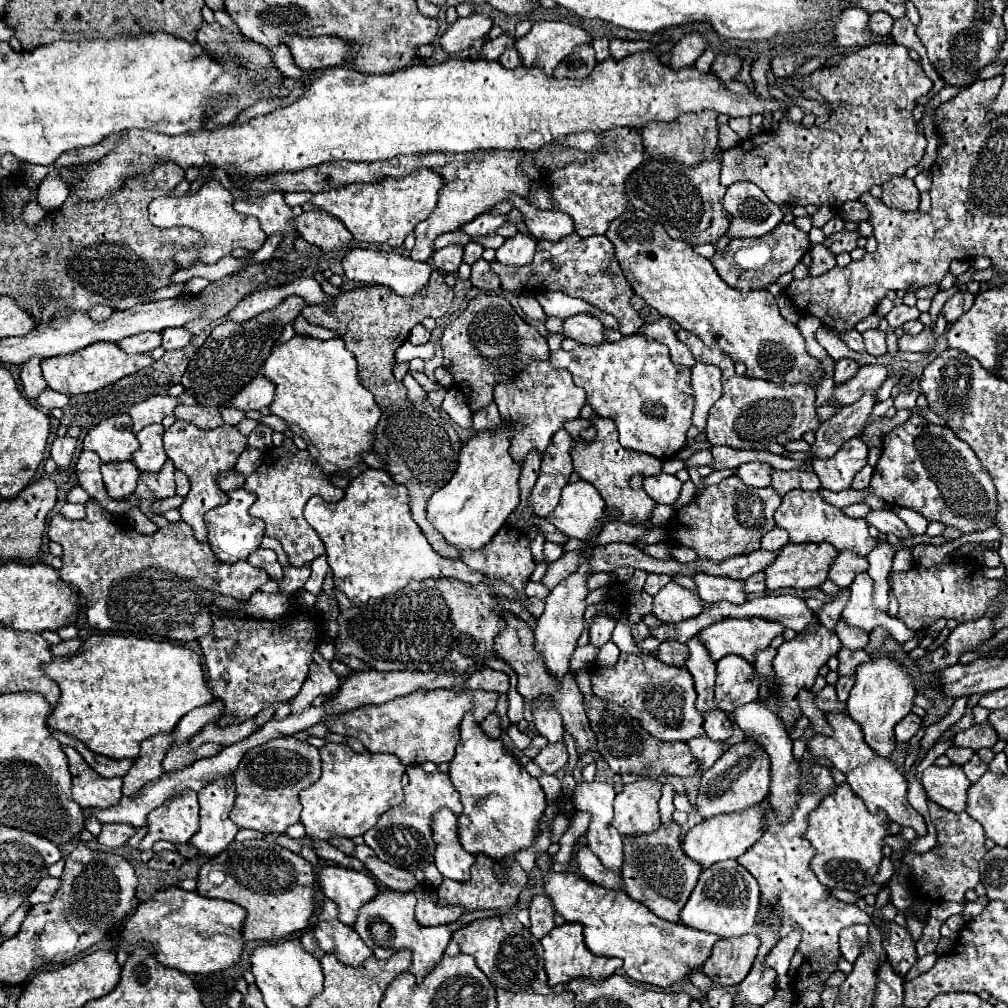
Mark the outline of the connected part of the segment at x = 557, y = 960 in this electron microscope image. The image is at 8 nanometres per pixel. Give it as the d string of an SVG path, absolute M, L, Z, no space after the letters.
M563 923L561 927L555 927L549 931L543 939L543 957L545 957L545 971L549 977L549 985L555 987L557 983L569 983L569 979L575 977L591 977L591 979L605 979L609 973L615 973L623 965L617 957L601 957L593 955L585 943L583 943L583 925L581 923Z

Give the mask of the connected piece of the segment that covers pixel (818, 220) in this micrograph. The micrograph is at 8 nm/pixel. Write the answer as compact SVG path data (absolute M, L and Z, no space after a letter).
M823 205L823 207L819 207L819 211L811 217L811 223L813 223L813 227L823 227L831 217L833 217L833 211Z

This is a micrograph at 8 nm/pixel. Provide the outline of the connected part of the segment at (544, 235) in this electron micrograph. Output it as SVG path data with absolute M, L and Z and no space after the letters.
M511 197L513 205L521 211L523 221L529 229L529 233L535 239L547 239L547 241L557 241L569 233L573 233L573 219L563 213L563 211L543 211L527 203L527 199L521 197Z

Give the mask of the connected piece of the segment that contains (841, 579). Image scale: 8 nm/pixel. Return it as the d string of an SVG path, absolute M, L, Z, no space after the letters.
M841 551L829 571L829 579L837 583L841 589L849 587L857 573L867 571L867 559L855 555L853 551Z

